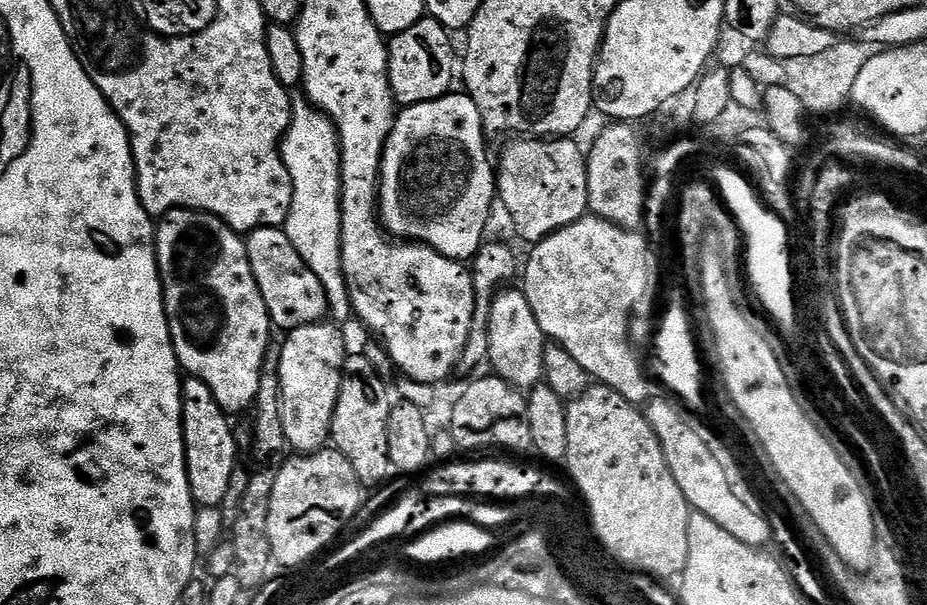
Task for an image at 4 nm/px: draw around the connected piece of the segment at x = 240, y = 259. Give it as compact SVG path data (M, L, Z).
M176 208L173 212L167 212L159 221L156 233L156 262L160 266L160 278L164 285L164 309L168 315L168 329L172 335L172 345L176 351L176 360L179 362L181 369L191 379L206 382L210 386L210 394L218 402L218 406L225 414L232 412L244 412L253 407L256 402L256 395L260 389L260 375L262 366L266 358L269 340L274 336L274 325L272 319L268 316L266 302L262 302L262 294L258 290L258 282L254 282L254 274L250 266L248 257L248 246L245 237L239 232L235 232L226 222L222 222L216 216L211 216L208 212L196 212L193 208Z

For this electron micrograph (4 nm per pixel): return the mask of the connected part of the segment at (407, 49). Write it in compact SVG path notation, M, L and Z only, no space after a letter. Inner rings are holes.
M419 20L410 30L391 37L388 46L388 77L397 105L421 104L449 95L452 84L452 40L449 29L437 20Z

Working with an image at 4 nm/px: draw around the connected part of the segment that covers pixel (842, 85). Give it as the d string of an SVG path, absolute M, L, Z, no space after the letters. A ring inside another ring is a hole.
M863 38L857 39L857 42L838 40L825 53L785 61L789 76L786 86L802 102L805 111L834 114L851 99L855 79L858 78L859 71L866 62L886 51L888 47L884 42L866 42Z

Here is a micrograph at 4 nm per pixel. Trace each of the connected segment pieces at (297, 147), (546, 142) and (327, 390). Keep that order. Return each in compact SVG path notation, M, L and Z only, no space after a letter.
M303 94L292 96L292 125L280 141L280 153L292 179L292 205L288 220L282 225L284 233L294 242L294 250L302 254L302 262L318 274L318 282L322 282L322 290L326 290L331 319L344 326L348 319L353 319L354 313L340 253L340 135L332 119Z
M516 138L498 160L498 197L506 202L521 241L539 242L588 212L588 161L572 138Z
M332 322L307 324L291 329L282 340L280 359L280 413L282 430L289 449L300 454L321 451L329 443L332 434L332 419L336 417L336 407L340 401L340 387L344 381L344 336L341 329Z

